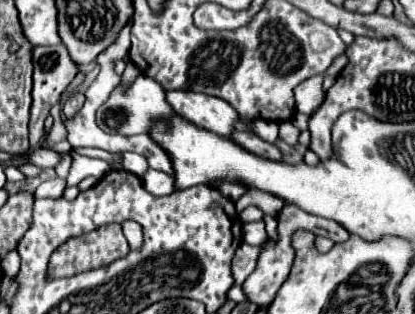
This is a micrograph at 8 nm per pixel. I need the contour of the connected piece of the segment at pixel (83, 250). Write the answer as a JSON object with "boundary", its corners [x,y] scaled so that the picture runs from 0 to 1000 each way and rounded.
{"boundary":[[[272,710],[272,717],[248,717],[210,748],[195,755],[176,755],[161,774],[152,774],[128,812],[123,812],[123,838],[118,838],[118,882],[171,882],[181,869],[200,869],[214,857],[234,857],[234,850],[258,850],[263,838],[301,818],[311,806],[311,774],[301,768],[301,748],[292,736],[292,717]]]}

